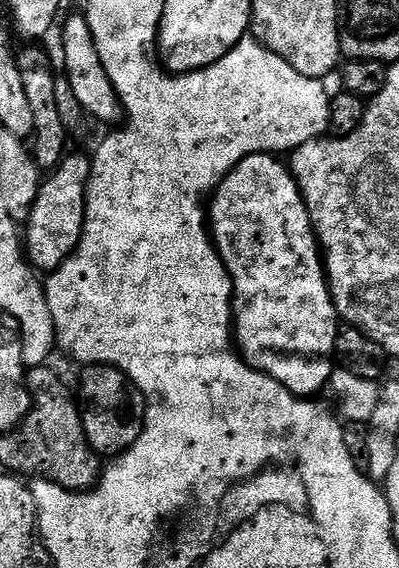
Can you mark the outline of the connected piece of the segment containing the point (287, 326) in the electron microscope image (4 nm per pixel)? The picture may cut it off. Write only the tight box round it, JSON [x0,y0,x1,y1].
[210,153,338,396]

